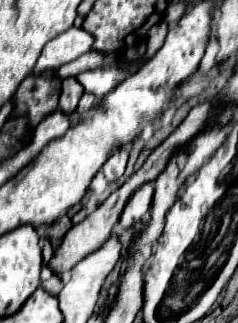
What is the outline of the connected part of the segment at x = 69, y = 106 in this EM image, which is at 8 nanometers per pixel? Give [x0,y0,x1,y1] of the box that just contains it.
[60,76,84,114]

